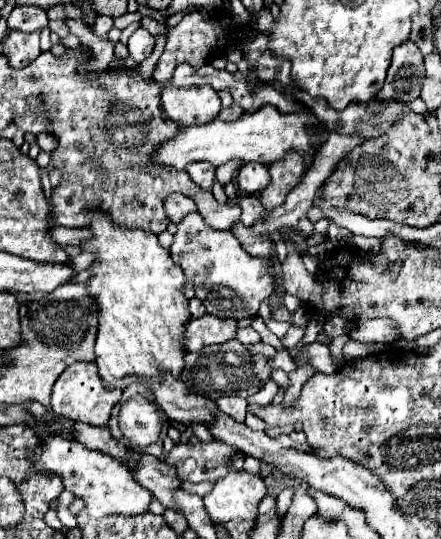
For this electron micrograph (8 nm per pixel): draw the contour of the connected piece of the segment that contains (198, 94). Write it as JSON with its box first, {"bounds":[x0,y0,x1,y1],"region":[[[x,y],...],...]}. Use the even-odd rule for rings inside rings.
{"bounds":[161,87,221,127],"region":[[[169,87],[161,93],[161,103],[169,119],[181,127],[209,123],[221,111],[221,101],[213,87]]]}

